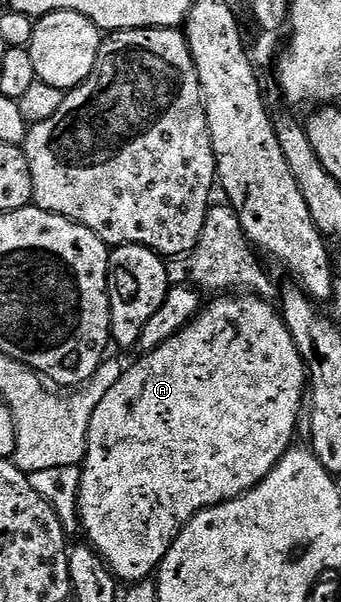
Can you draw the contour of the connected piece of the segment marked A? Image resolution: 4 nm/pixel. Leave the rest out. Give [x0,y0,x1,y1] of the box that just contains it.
[79,293,309,584]

